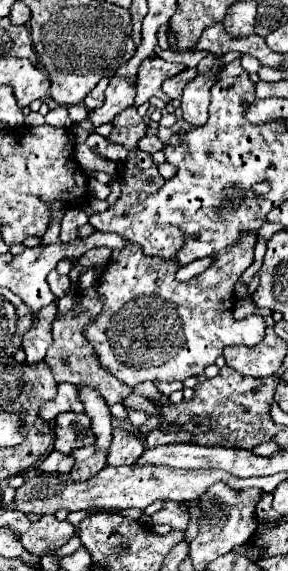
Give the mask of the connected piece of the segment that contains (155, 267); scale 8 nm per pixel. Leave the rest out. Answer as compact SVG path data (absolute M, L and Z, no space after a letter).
M244 236L240 244L232 244L224 252L216 252L214 264L200 276L178 282L174 278L176 262L174 260L156 260L144 256L136 244L128 244L120 252L112 252L112 258L106 264L104 278L100 278L100 294L104 296L104 308L96 320L86 328L86 338L94 346L102 368L114 374L120 382L136 386L140 382L174 382L186 380L190 376L204 374L204 368L214 364L226 346L254 346L264 338L266 322L262 316L248 316L246 320L234 320L232 306L236 302L234 284L240 274L254 262L254 244L256 236Z

